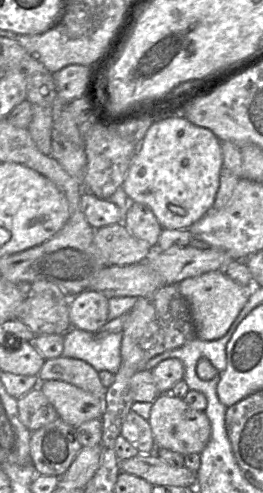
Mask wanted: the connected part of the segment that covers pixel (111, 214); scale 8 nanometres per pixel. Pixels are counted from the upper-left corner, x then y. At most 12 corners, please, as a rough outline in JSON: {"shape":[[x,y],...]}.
{"shape":[[82,191],[80,210],[94,229],[122,223],[117,205]]}

